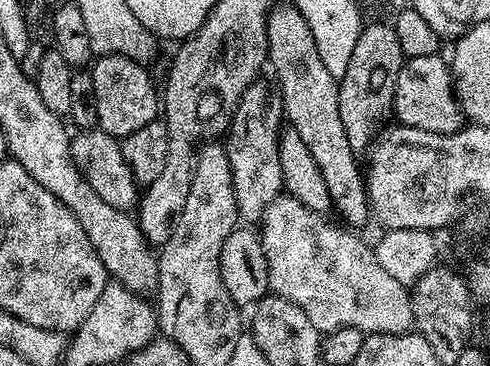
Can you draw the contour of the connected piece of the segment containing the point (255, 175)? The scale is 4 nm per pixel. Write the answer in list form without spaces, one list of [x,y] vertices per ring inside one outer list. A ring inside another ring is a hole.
[[[257,80],[241,96],[225,135],[227,159],[233,176],[233,196],[244,223],[258,223],[265,208],[269,208],[269,204],[284,193],[279,159],[279,135],[284,126],[283,100],[279,97],[278,89]]]

